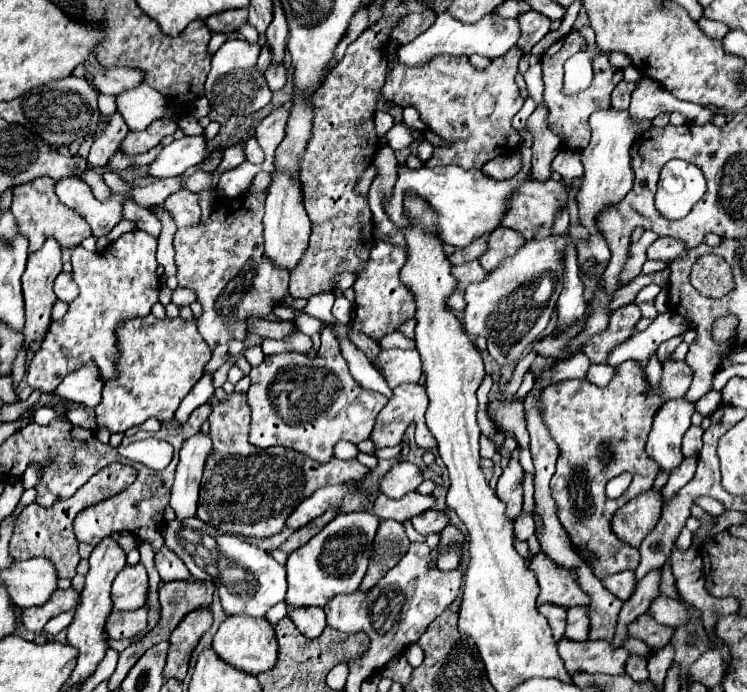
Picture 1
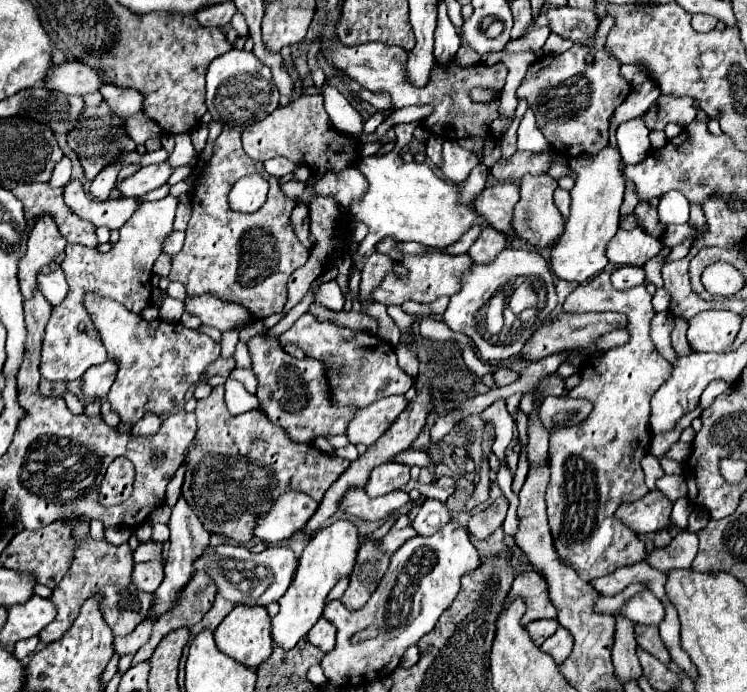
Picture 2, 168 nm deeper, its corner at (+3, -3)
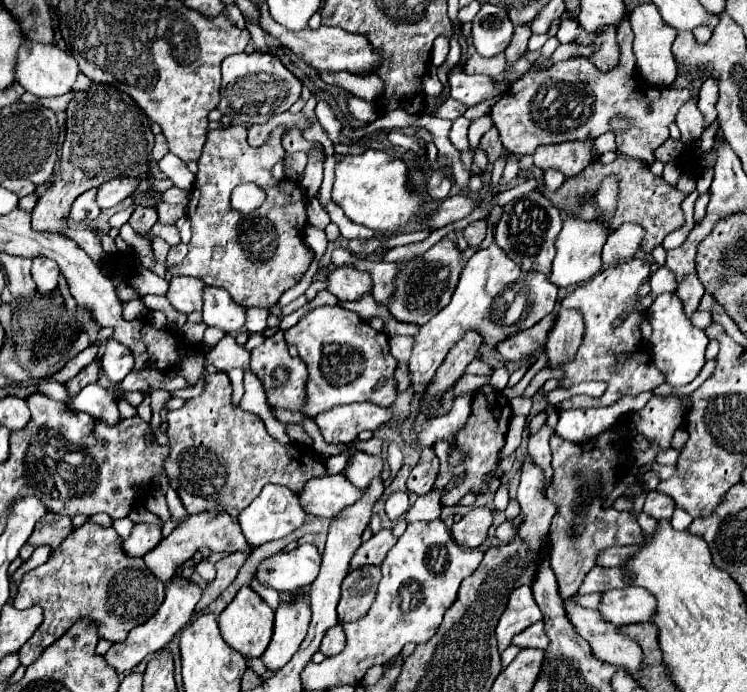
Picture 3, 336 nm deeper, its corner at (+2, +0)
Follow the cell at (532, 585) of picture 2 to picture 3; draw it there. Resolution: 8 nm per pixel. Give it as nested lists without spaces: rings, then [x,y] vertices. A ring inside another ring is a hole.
[[[528,585],[518,587],[510,599],[508,605],[496,625],[496,641],[498,641],[498,651],[502,653],[510,643],[512,637],[524,631],[526,627],[542,621],[542,613],[532,597],[532,591]]]

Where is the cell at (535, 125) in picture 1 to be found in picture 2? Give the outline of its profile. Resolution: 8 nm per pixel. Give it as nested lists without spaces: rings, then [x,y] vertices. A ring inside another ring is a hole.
[[[537,174],[537,176],[523,176],[521,178],[521,200],[515,206],[515,218],[513,228],[517,230],[519,238],[533,244],[533,246],[551,246],[551,242],[563,232],[563,216],[553,204],[553,192],[557,188],[557,180],[549,174]]]

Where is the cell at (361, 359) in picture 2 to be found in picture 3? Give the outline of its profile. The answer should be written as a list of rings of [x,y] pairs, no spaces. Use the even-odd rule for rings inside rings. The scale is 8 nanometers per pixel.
[[[338,305],[316,307],[284,335],[288,345],[298,347],[300,359],[308,367],[306,403],[302,415],[316,417],[318,413],[344,403],[370,401],[380,407],[394,403],[396,389],[392,373],[396,369],[396,359],[390,355],[388,337],[372,329],[356,313],[346,311]]]

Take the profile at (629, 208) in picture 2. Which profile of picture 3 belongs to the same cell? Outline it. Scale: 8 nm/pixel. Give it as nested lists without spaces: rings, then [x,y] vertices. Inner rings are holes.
[[[626,223],[614,233],[608,235],[606,245],[602,249],[602,263],[614,265],[632,259],[640,251],[640,241],[644,237],[644,229],[640,225]]]

